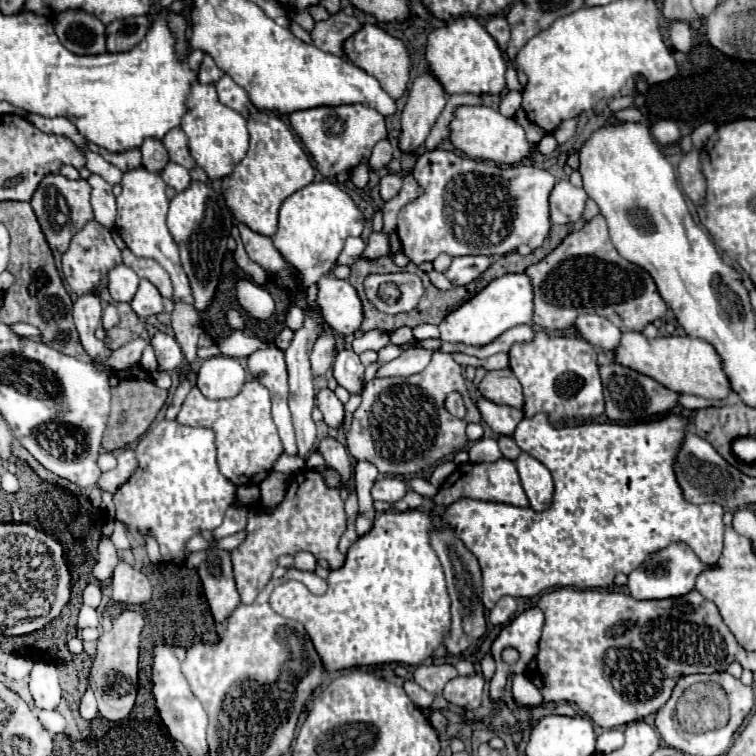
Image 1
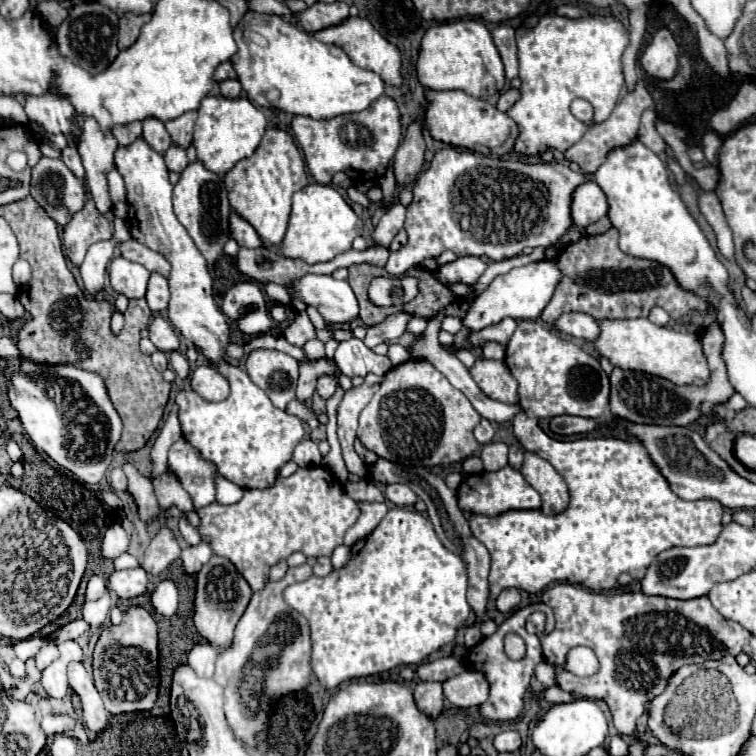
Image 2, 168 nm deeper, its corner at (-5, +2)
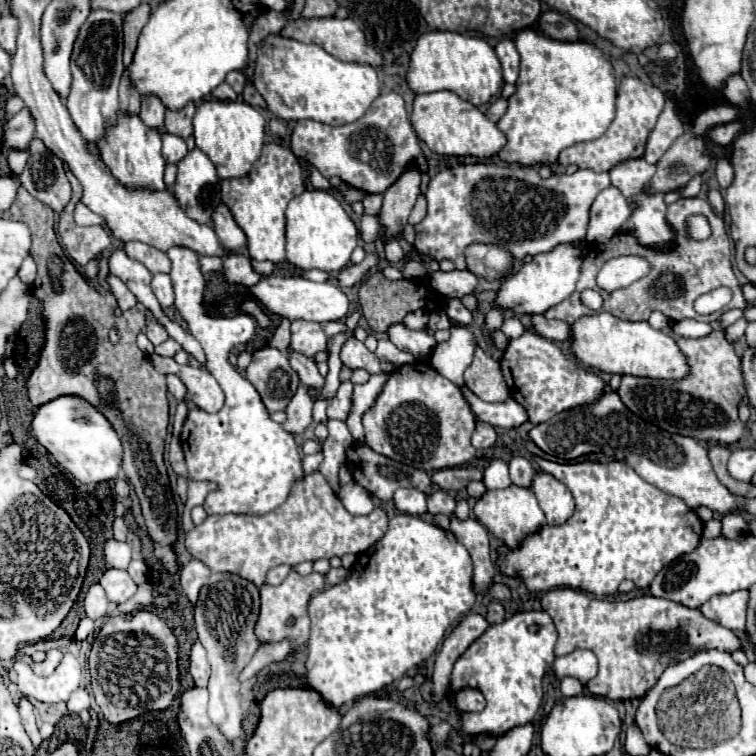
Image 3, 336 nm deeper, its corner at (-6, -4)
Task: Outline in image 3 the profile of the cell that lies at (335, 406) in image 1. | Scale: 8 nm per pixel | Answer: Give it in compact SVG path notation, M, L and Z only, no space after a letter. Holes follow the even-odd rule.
M290 351L290 365L292 369L298 373L300 381L304 385L310 385L310 387L324 387L324 377L320 375L314 359L302 355L302 353L296 353L296 351Z

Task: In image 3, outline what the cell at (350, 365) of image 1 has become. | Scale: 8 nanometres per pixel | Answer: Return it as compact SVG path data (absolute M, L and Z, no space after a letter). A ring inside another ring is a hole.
M350 337L344 341L342 345L342 351L340 351L340 359L346 367L350 369L366 369L370 373L376 373L376 371L384 371L384 367L392 367L390 363L384 363L380 361L372 351L366 349L366 345L362 341L358 341L356 337Z

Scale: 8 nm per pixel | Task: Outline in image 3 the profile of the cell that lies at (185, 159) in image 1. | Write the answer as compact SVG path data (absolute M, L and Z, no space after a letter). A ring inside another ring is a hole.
M190 101L186 103L182 109L178 111L172 111L172 109L166 109L166 117L164 117L164 129L168 133L174 133L174 135L180 135L182 139L188 139L192 135L192 117L194 117L194 111L196 111L196 105Z

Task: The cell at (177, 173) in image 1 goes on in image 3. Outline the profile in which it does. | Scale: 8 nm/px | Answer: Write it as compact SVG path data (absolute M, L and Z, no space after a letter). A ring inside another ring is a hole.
M172 133L162 135L162 155L168 163L178 163L186 153L188 153L188 149L186 149L186 141L182 137L172 135Z

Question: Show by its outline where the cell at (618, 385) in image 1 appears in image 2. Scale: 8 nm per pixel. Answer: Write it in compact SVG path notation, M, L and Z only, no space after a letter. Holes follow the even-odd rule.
M711 323L707 331L701 335L703 351L707 353L709 369L711 369L711 381L703 387L687 385L677 387L667 379L653 377L639 371L623 371L619 367L613 369L609 381L611 381L611 413L617 419L625 419L631 423L643 423L643 425L689 425L697 421L701 415L711 415L713 407L727 401L735 389L731 387L727 379L727 371L721 359L721 347L723 347L723 333L717 323Z

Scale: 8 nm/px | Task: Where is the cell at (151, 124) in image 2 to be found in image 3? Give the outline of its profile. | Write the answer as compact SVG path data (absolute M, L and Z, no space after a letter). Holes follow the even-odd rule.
M142 95L142 109L140 109L140 119L144 119L144 123L148 123L148 127L156 127L160 129L164 123L164 111L166 107L162 105L162 101L154 95Z

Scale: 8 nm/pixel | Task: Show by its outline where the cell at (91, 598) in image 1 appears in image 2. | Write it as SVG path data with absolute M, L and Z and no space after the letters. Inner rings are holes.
M101 577L89 579L89 583L87 583L87 599L89 601L99 599L103 595L103 589L105 589L105 579L101 579Z

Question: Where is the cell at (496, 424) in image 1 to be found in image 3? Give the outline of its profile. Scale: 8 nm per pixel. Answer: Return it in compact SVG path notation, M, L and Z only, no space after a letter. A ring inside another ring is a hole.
M394 323L388 327L388 337L390 341L402 349L408 351L412 355L428 355L434 351L436 347L436 339L432 337L432 333L428 329L420 329L420 331L412 331L408 329L404 323Z

